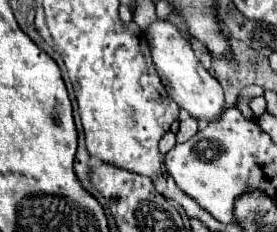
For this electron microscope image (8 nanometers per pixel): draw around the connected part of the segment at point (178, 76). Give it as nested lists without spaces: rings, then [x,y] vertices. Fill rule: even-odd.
[[[168,19],[152,21],[146,27],[144,35],[148,39],[160,81],[168,87],[166,91],[170,93],[170,97],[196,119],[210,121],[210,119],[218,117],[218,113],[222,113],[222,109],[224,109],[224,91],[222,91],[220,83],[210,75],[210,71],[206,71],[202,67],[202,63],[198,61],[198,57],[194,55],[194,51],[190,47],[190,41],[186,39],[186,35],[182,35],[182,31]]]

